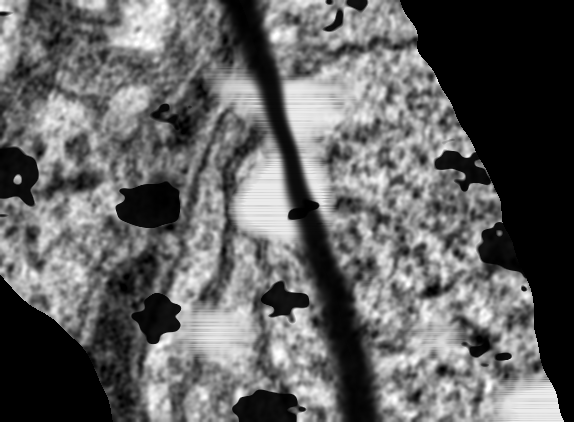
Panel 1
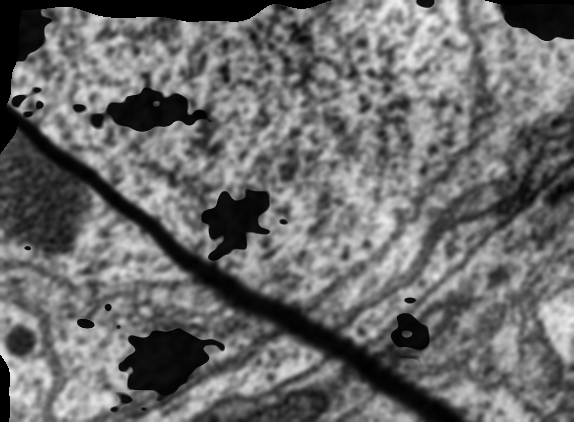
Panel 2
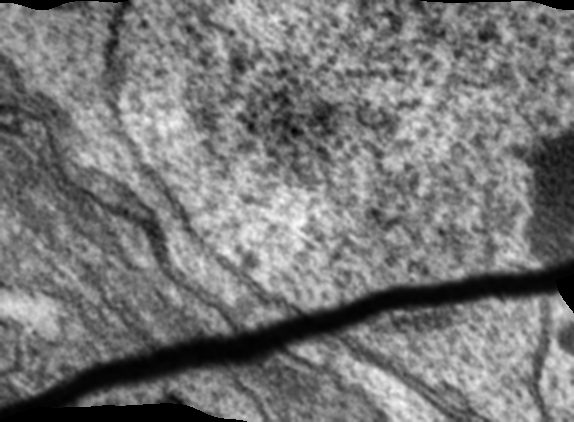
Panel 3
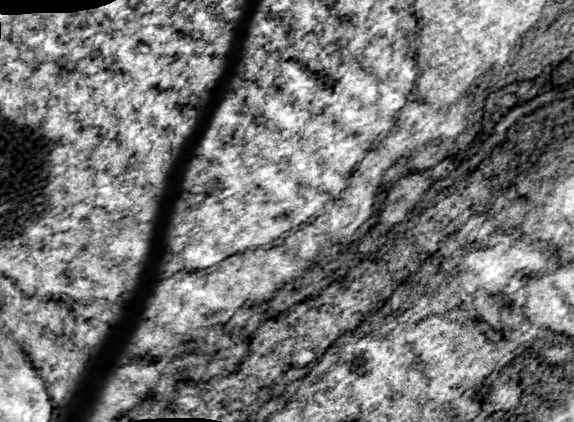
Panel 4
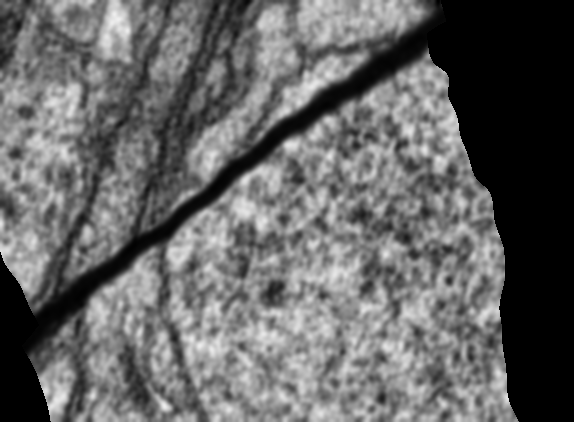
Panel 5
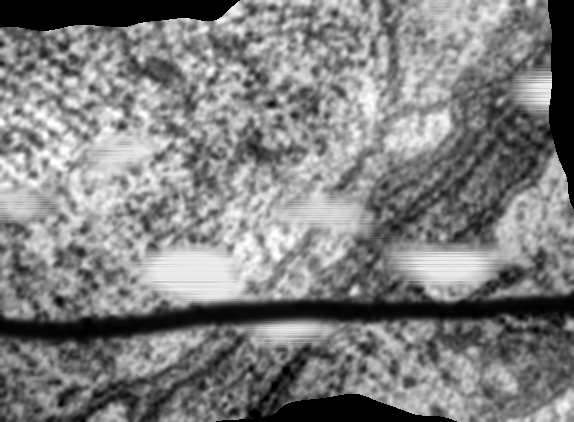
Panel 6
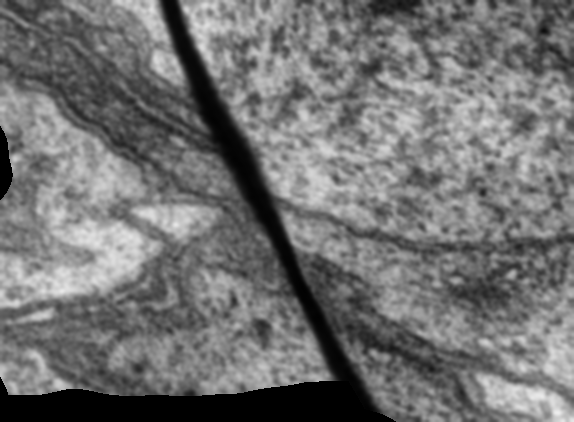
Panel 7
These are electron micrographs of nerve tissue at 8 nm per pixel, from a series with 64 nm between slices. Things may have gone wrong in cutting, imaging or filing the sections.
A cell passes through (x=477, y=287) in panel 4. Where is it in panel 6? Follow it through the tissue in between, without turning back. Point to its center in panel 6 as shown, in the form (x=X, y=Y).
(x=447, y=291)

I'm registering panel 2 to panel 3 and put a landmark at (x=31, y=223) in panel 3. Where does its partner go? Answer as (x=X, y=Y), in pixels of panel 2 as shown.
(x=557, y=229)

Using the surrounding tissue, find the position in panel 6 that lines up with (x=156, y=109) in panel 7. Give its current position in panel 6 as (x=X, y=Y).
(x=455, y=173)

